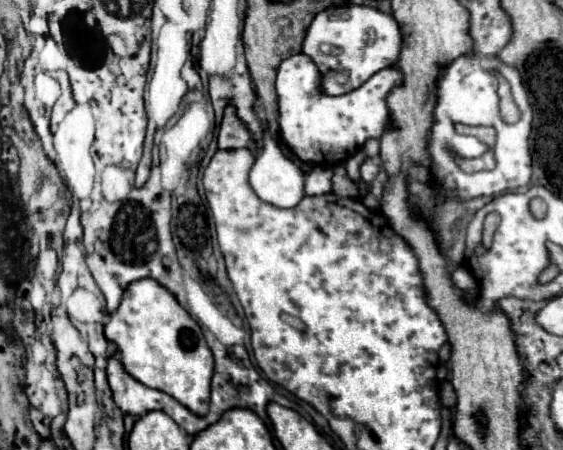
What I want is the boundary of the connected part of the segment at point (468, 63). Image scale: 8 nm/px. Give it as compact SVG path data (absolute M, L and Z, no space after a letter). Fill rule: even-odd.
M464 55L456 59L452 65L448 65L442 71L442 77L438 79L438 105L434 109L434 127L432 127L432 139L430 139L430 155L434 161L436 169L436 183L440 185L444 195L460 197L460 199L472 199L480 195L492 195L490 191L512 191L518 187L530 185L532 177L532 157L530 157L530 147L528 147L528 137L532 131L532 107L528 103L528 93L524 91L524 85L520 83L520 75L512 71L512 67L504 67L500 59L484 59L484 55ZM496 73L502 75L512 89L512 97L516 105L522 111L520 121L514 125L506 125L500 119L500 109L498 109L498 81ZM456 123L464 125L486 125L496 129L496 145L494 145L494 155L496 155L496 167L494 171L482 171L482 173L464 173L456 161L454 155L472 159L480 157L488 147L478 141L476 137L468 135L458 135L454 131Z

